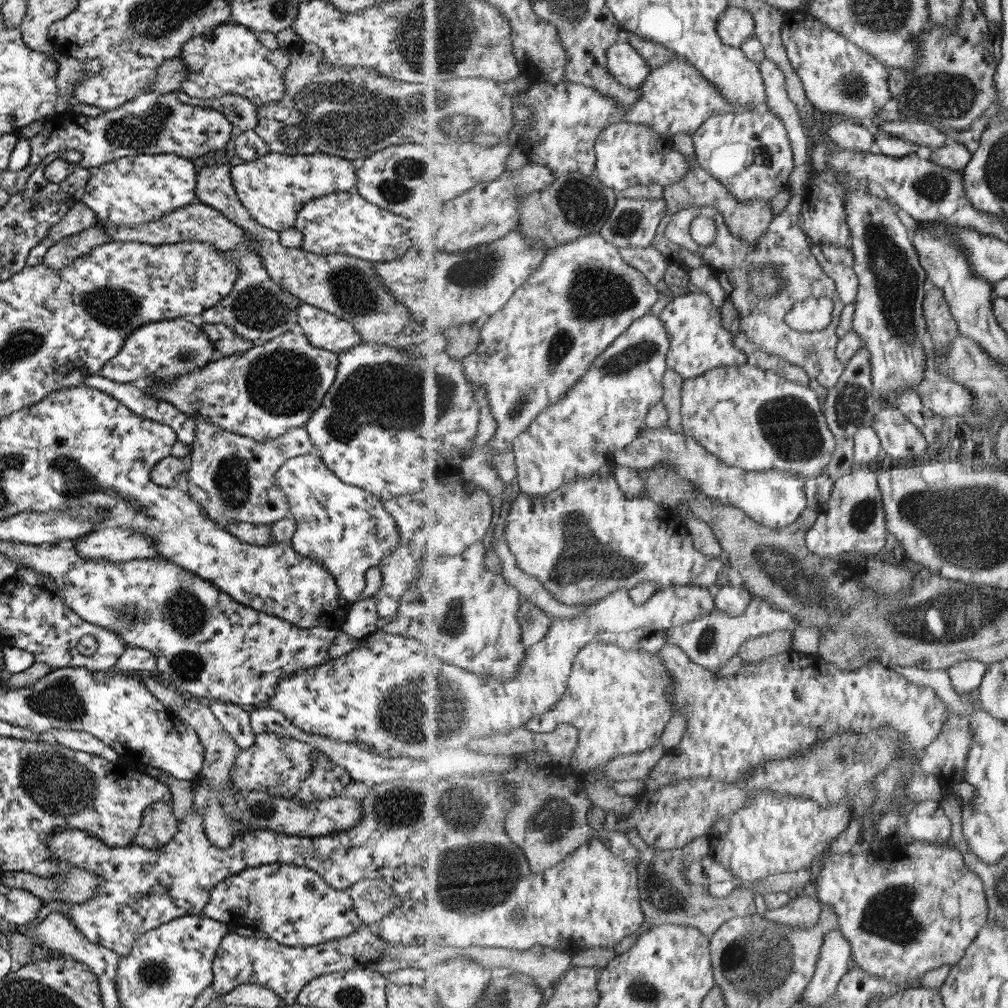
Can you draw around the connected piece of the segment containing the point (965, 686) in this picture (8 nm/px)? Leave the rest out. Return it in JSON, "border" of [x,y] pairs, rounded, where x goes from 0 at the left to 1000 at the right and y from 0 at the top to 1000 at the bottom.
{"border":[[[959,654],[949,658],[949,661],[940,663],[943,678],[948,687],[955,690],[971,684],[977,668],[980,667],[980,662],[975,656]]]}

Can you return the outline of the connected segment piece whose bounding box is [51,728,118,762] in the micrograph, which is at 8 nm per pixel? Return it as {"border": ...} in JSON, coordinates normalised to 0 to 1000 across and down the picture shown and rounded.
{"border":[[[51,723],[51,734],[61,737],[63,740],[72,744],[87,746],[107,755],[114,755],[117,748],[100,735],[92,732],[88,727],[80,725]]]}

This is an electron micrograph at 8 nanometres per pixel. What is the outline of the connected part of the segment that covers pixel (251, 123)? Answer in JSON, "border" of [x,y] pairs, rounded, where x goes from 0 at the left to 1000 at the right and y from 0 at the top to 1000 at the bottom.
{"border":[[[174,89],[175,96],[182,102],[189,105],[206,105],[218,111],[231,127],[231,132],[249,129],[254,124],[254,109],[246,97],[237,94],[221,94],[215,97],[191,97],[184,94],[180,89]]]}

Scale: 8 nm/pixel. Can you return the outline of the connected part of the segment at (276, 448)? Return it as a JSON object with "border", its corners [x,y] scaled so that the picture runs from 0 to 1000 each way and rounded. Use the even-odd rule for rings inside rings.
{"border":[[[98,371],[85,373],[79,381],[88,385],[95,385],[98,389],[111,393],[116,399],[125,403],[132,411],[137,411],[142,415],[168,423],[174,429],[176,438],[184,440],[186,443],[189,442],[191,444],[189,446],[189,462],[188,462],[185,472],[185,489],[188,490],[188,496],[195,498],[204,508],[204,513],[207,513],[219,524],[222,525],[222,522],[226,518],[231,517],[265,521],[288,512],[285,496],[283,496],[281,488],[273,482],[272,470],[287,454],[312,448],[311,440],[309,440],[302,424],[287,425],[287,428],[283,432],[279,432],[279,434],[275,434],[271,438],[255,439],[247,435],[223,429],[223,427],[219,427],[219,425],[211,423],[207,419],[201,419],[199,414],[189,415],[184,410],[178,409],[167,399],[151,396],[142,389],[138,381],[112,379],[111,377],[102,375]]]}

